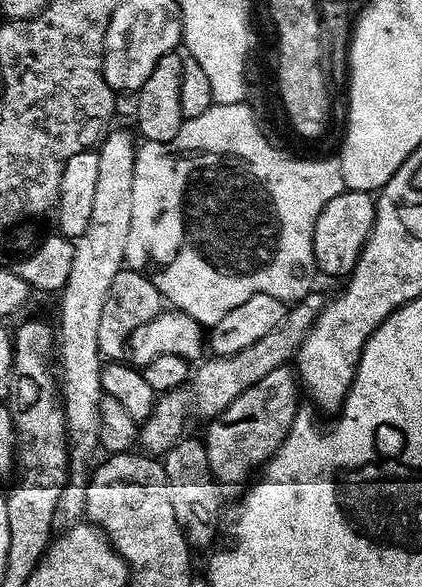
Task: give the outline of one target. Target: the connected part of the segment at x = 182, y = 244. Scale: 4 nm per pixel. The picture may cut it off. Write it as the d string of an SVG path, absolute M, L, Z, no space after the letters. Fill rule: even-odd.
M248 102L235 105L214 103L207 109L207 113L199 113L199 117L184 120L175 137L166 143L142 142L137 148L135 157L135 173L131 185L131 229L127 233L125 246L126 260L134 268L144 268L144 263L150 259L157 266L157 272L152 272L151 278L161 290L161 298L170 308L186 311L191 318L196 319L202 328L212 329L216 323L223 321L235 305L243 305L251 297L259 293L267 293L271 297L280 299L286 305L292 305L305 298L314 290L313 275L318 274L315 253L313 252L313 238L315 237L315 223L319 221L319 213L323 213L323 205L331 201L331 197L339 197L341 191L346 190L341 172L340 162L333 159L296 159L293 155L284 155L279 148L261 132L253 111Z

